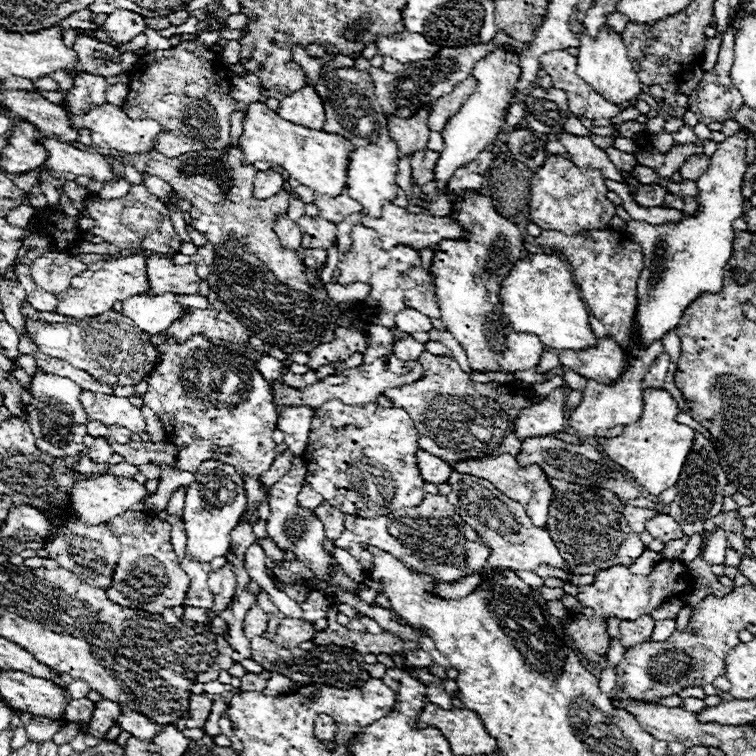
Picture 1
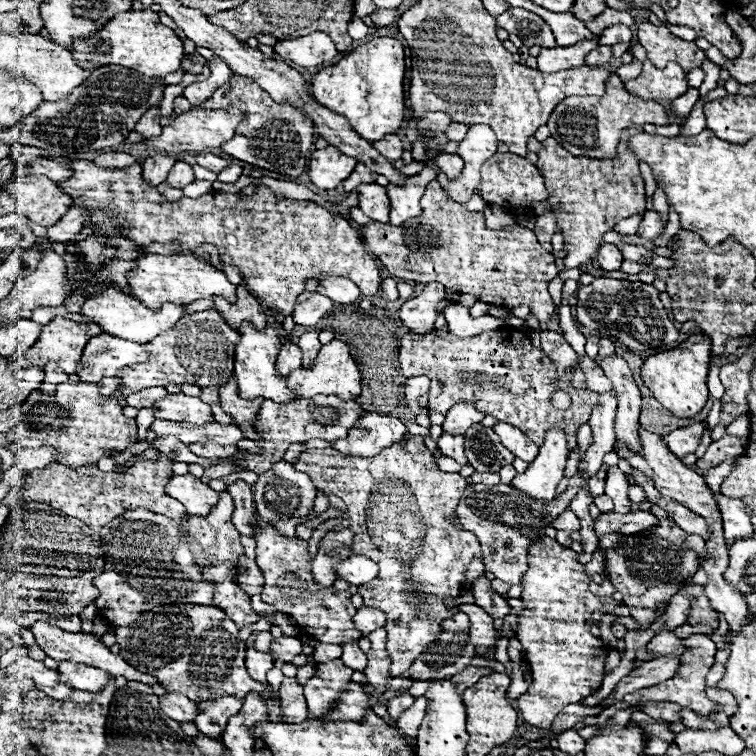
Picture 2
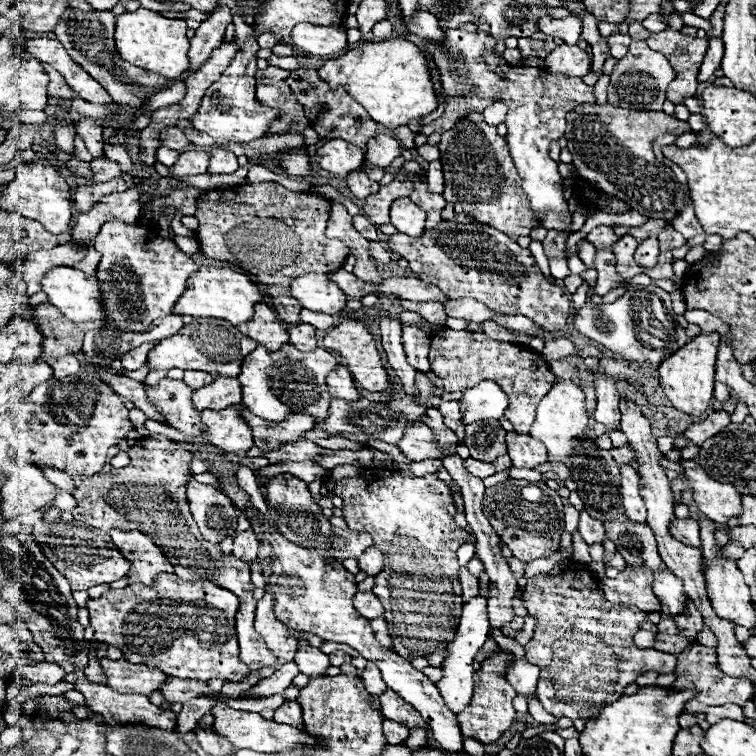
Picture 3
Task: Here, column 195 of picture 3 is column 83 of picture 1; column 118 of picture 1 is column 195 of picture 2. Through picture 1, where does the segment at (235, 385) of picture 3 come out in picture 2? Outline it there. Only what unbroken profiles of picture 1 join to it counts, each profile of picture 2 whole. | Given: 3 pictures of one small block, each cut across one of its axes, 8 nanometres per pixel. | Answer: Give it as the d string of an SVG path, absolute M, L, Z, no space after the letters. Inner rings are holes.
M166 394L162 400L154 402L154 418L174 420L174 422L190 422L196 426L204 426L214 422L212 410L200 398L186 394Z

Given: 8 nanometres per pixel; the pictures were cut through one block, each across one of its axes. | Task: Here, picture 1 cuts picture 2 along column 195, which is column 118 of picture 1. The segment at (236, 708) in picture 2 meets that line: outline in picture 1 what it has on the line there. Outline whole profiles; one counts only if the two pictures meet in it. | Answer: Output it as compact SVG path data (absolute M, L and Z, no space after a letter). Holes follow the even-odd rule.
M124 706L124 708L122 708L122 716L120 716L118 724L120 724L126 732L130 732L132 736L136 736L136 738L140 738L140 740L154 738L154 736L162 730L162 726L160 726L160 724L152 722L152 720L150 720L150 718L146 718L144 714L134 712L134 710L132 710L132 708L128 708L128 706Z

